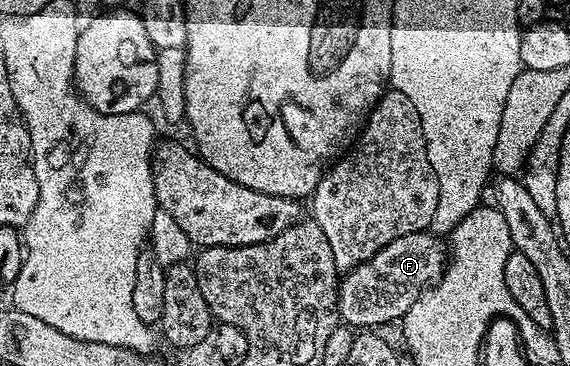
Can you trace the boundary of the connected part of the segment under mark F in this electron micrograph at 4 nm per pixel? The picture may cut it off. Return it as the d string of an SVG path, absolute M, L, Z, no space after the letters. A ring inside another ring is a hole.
M431 231L394 238L394 242L382 246L374 258L343 273L336 303L339 319L353 330L376 330L381 327L379 324L403 321L406 310L444 275L448 260L445 241Z

